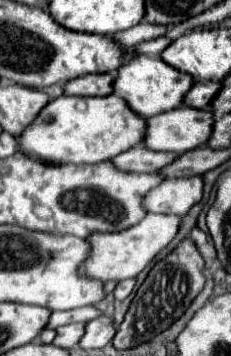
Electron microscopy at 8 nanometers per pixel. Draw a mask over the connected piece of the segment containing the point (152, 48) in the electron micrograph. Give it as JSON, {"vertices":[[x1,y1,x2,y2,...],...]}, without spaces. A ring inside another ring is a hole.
{"vertices":[[159,37,159,39,153,39,153,41,145,41,145,43,139,43,133,47,133,51,141,51,141,55,159,55,167,45,171,43,169,37]]}

